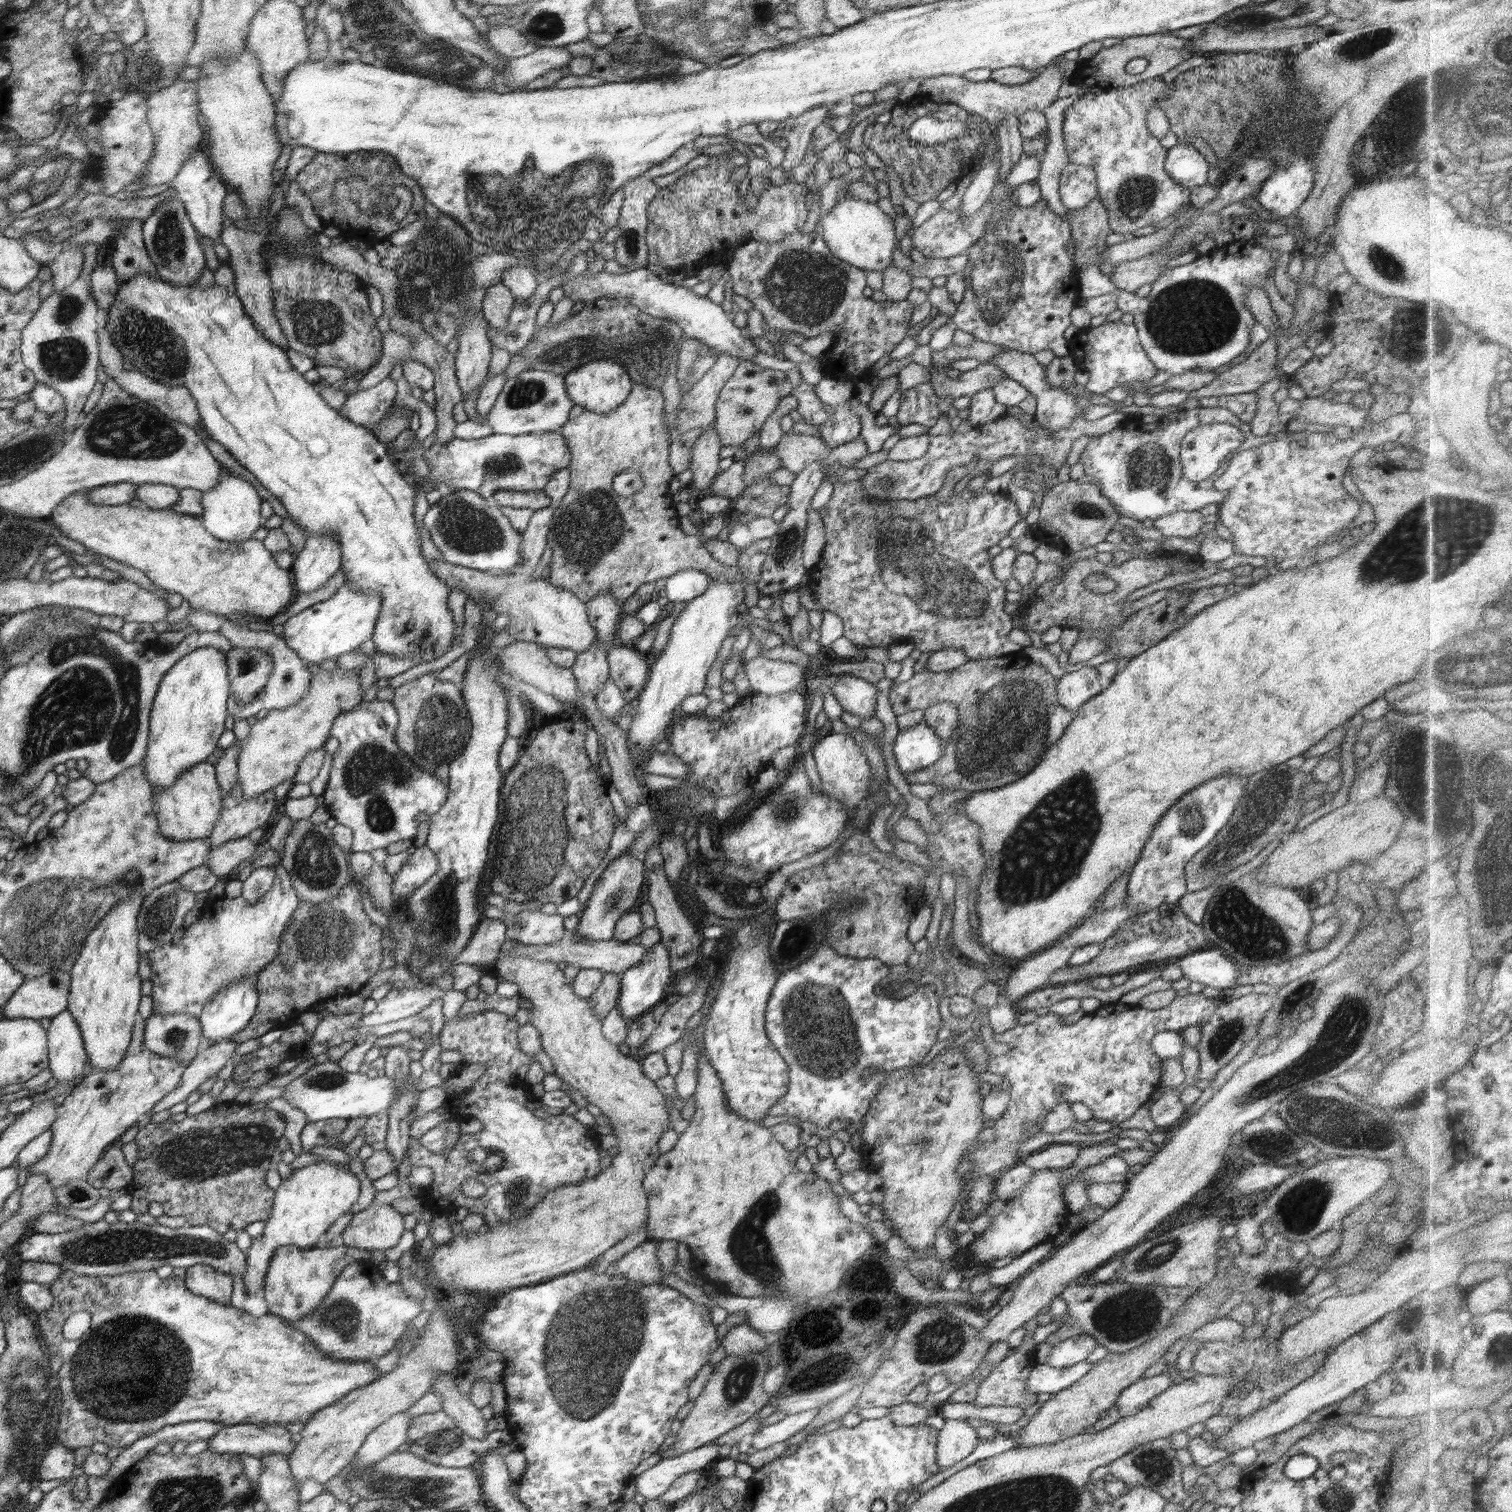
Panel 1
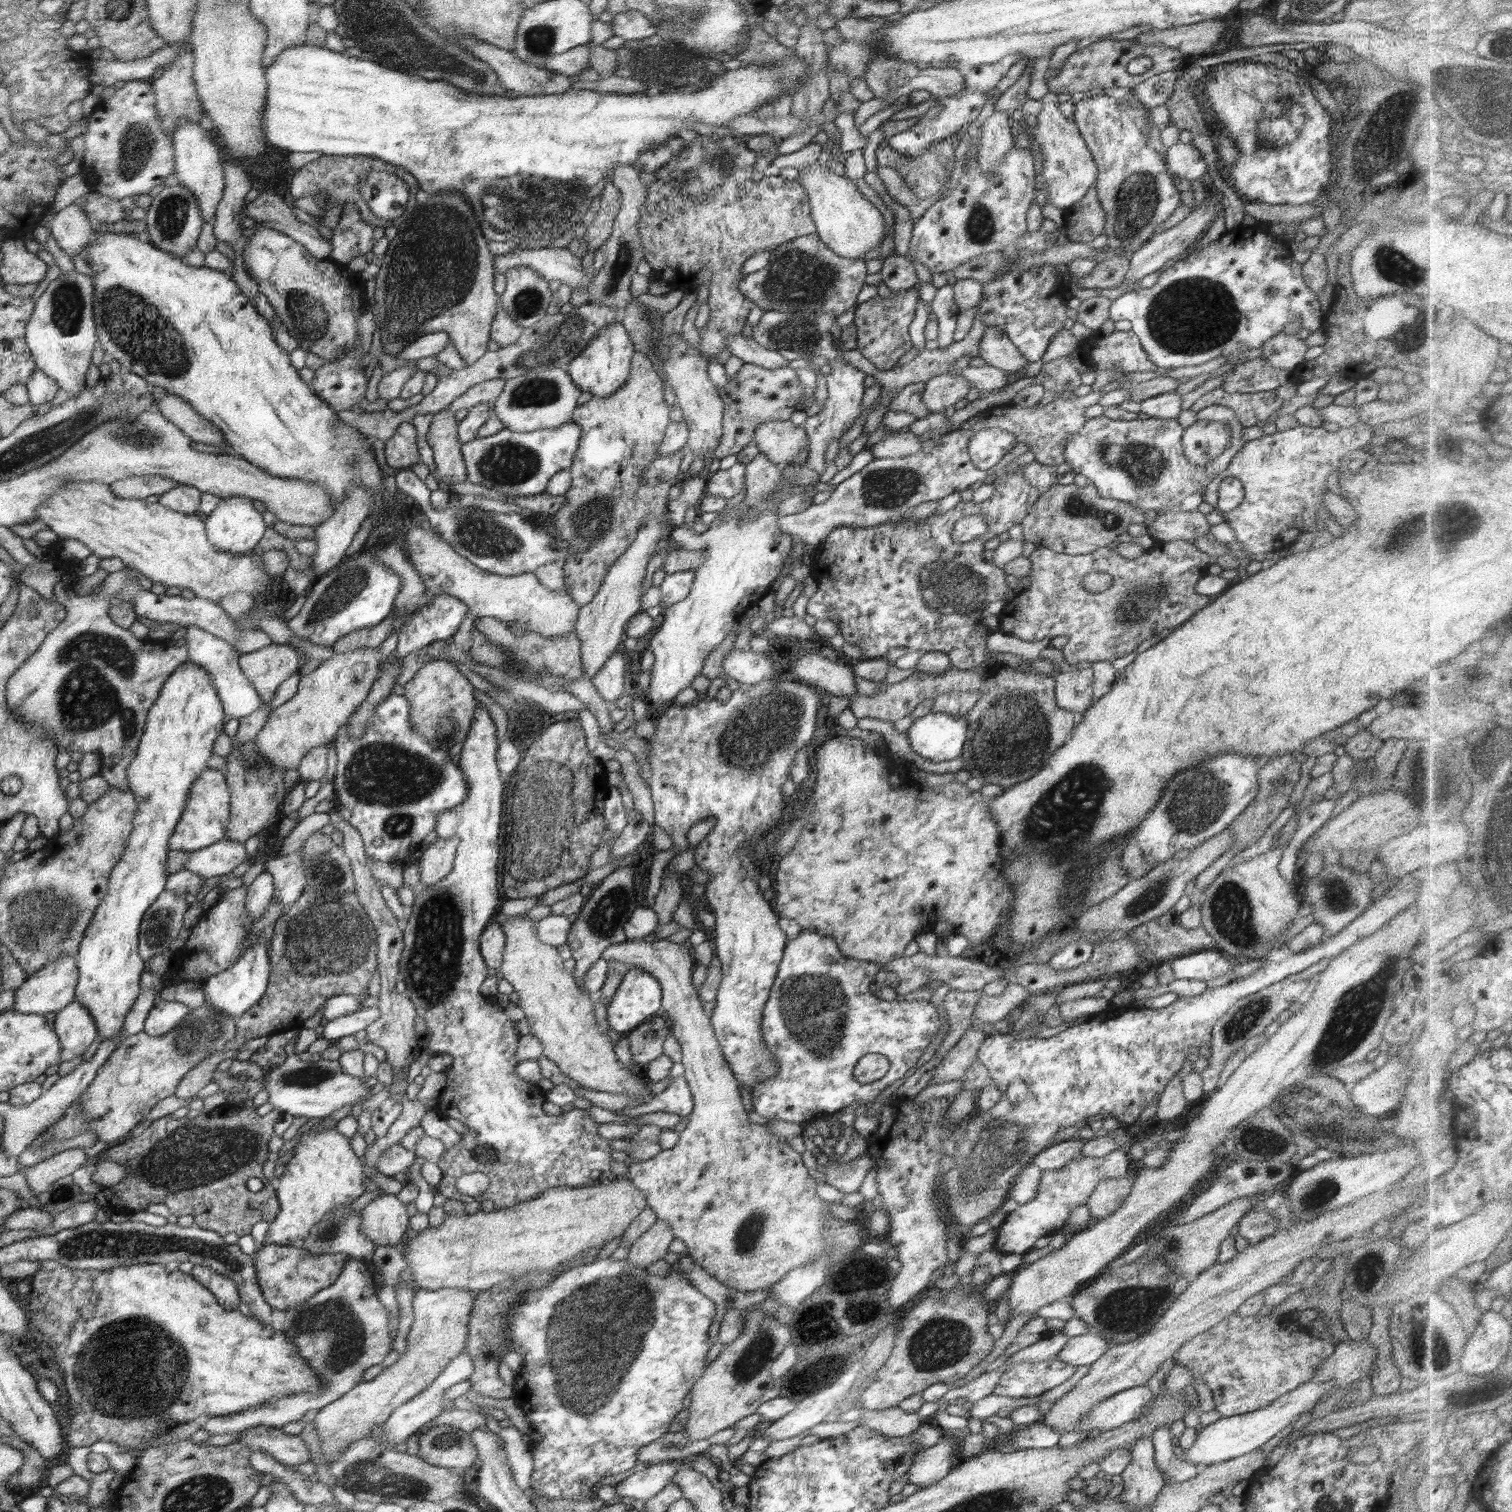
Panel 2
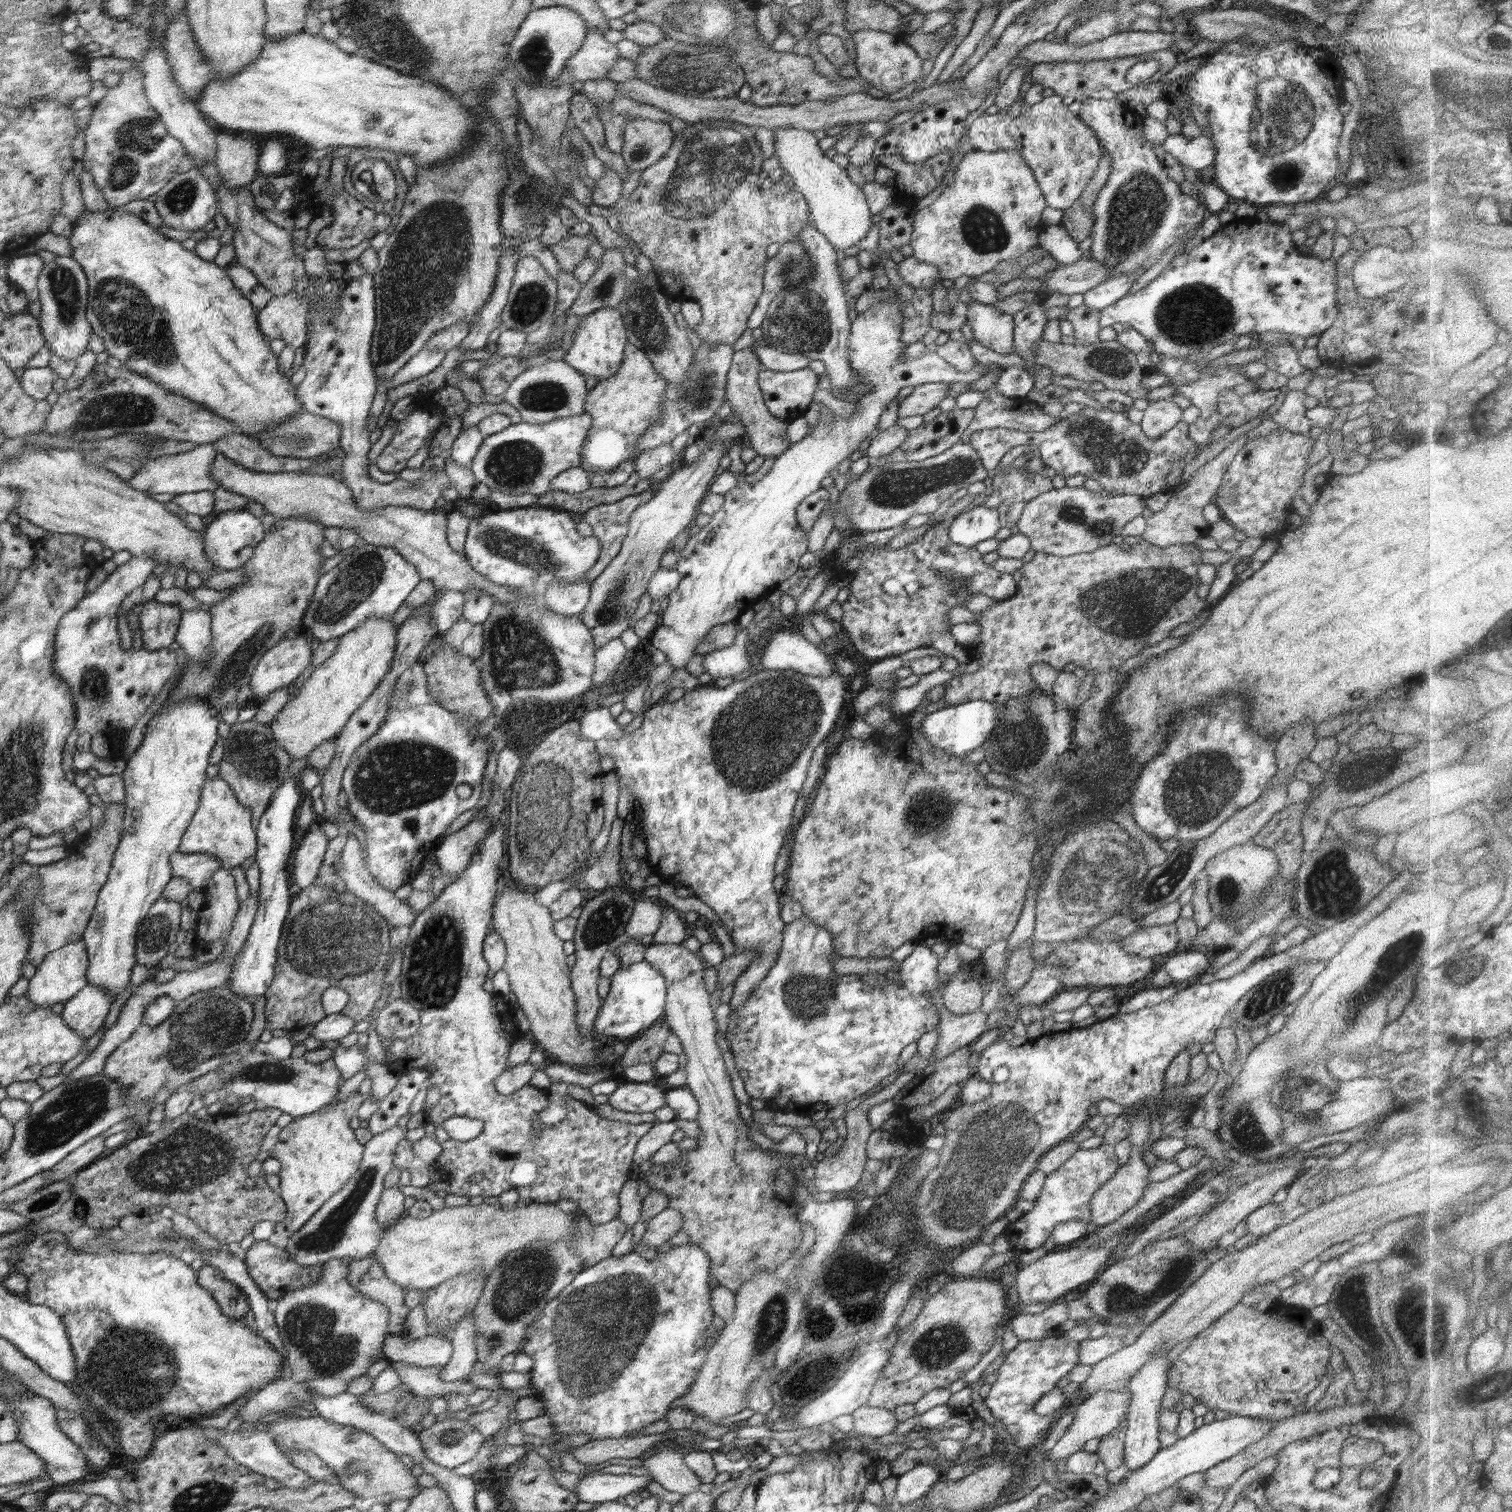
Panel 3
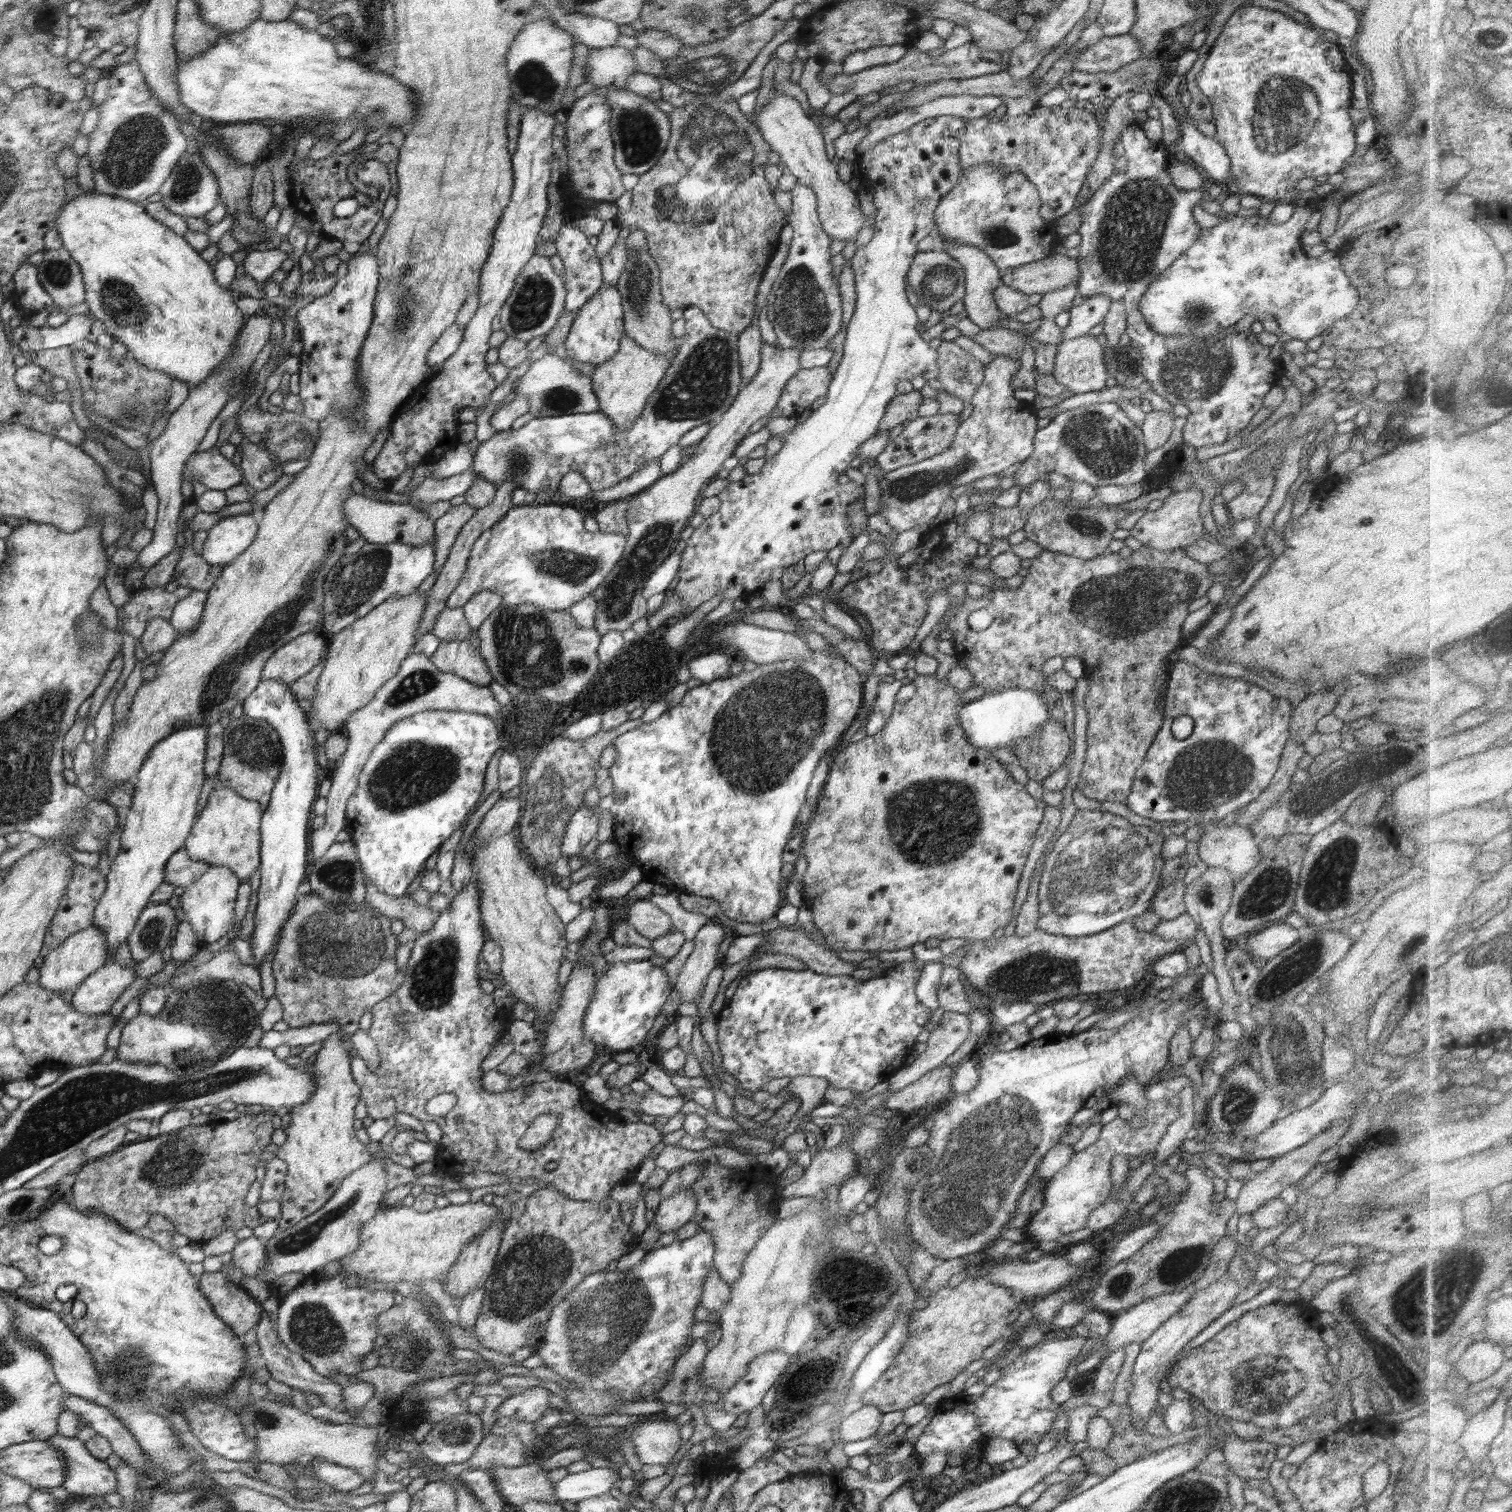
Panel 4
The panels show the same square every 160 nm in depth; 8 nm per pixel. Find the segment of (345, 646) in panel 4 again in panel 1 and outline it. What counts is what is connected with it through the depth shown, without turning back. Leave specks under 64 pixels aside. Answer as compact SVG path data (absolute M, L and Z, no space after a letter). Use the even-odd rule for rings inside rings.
M339 668L336 672L319 670L312 673L308 694L300 702L288 708L262 714L256 724L252 724L248 736L242 741L237 756L237 784L240 784L245 799L256 798L270 791L286 780L295 780L300 764L308 757L309 752L317 751L325 746L326 740L332 735L334 720L339 715L350 711L365 698L360 693L360 675L356 670L345 672Z

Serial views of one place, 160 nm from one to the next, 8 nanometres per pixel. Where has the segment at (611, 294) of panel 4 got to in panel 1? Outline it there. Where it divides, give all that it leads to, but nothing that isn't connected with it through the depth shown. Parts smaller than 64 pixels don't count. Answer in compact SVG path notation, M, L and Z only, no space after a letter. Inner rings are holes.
M599 358L565 374L565 387L570 400L585 410L598 414L618 408L628 398L634 383L626 369L611 358Z

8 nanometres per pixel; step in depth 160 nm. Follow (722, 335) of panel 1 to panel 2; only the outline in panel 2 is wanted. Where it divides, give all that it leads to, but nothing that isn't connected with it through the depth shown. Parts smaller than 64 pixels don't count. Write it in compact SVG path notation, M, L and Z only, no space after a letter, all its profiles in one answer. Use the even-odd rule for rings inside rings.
M546 247L539 249L515 248L503 255L496 255L495 272L505 273L512 267L529 266L544 280L556 279L562 284L568 284L571 290L583 288L587 291L593 275L592 267L585 267L581 259L576 257L568 248ZM742 333L726 337L725 345L730 350L731 356L737 356L746 364L755 364L768 370L786 367L789 362L785 353L765 348L752 337L746 337Z

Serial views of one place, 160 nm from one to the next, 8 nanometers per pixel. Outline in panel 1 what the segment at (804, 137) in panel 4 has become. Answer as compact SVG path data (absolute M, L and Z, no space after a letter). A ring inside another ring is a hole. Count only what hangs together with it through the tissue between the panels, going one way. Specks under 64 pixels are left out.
M846 191L838 198L831 212L820 217L818 225L821 226L819 232L827 248L836 258L847 262L850 266L868 272L883 271L892 264L892 254L896 248L894 223L877 204L856 200Z

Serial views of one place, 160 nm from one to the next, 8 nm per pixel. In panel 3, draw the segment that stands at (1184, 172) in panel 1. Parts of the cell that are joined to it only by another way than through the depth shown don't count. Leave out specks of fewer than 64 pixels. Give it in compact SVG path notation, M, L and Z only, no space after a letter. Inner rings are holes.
M1169 134L1163 142L1163 149L1183 167L1200 172L1214 162L1217 150L1212 144L1211 139L1204 134L1196 137Z

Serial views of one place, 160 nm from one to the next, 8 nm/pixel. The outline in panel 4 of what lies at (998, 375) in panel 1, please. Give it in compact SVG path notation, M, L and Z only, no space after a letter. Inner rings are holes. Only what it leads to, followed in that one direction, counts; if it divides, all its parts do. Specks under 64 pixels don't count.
M913 390L909 393L897 393L885 408L886 412L878 426L878 432L891 431L898 424L908 420L910 412L916 412L925 398L920 390Z

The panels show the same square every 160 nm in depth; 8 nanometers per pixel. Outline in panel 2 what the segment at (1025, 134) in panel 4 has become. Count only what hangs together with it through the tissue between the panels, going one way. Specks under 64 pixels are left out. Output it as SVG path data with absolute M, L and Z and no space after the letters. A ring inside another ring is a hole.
M1052 92L1046 94L1041 100L1040 111L1038 111L1038 125L1029 126L1029 131L1023 130L1021 135L1014 136L1014 138L1017 148L1020 147L1030 151L1032 140L1040 146L1042 160L1044 160L1042 178L1046 183L1047 200L1064 210L1081 202L1085 194L1095 186L1098 169L1075 120L1071 117L1062 116L1059 105L1058 94Z

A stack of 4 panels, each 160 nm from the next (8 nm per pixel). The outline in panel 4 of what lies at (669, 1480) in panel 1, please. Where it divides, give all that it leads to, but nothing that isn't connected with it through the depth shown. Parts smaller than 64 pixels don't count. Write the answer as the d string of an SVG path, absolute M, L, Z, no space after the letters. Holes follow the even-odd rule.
M590 1468L578 1474L568 1474L563 1480L554 1483L557 1500L562 1502L582 1502L597 1496L609 1494L618 1481L619 1474L608 1468Z

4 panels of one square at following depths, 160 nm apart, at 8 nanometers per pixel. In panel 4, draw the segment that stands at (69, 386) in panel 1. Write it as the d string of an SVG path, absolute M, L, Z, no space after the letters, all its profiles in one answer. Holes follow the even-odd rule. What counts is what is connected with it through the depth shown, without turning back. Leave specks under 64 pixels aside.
M63 246L45 250L37 275L46 292L53 297L52 309L66 313L72 306L85 302L85 284L79 264Z

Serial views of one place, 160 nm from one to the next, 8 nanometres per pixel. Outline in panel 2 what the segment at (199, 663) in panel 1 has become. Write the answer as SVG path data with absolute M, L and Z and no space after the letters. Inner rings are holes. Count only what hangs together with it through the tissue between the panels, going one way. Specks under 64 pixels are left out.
M186 661L174 670L166 679L161 694L150 708L145 721L145 732L141 736L137 756L129 764L127 776L129 787L135 792L138 800L138 815L134 818L134 831L127 844L121 862L111 871L110 886L107 895L93 917L92 923L85 932L80 951L76 955L77 967L80 969L80 982L77 984L78 1004L89 1009L98 1027L100 1043L119 1034L125 1026L125 1019L137 1002L140 993L140 976L144 972L144 960L140 958L140 931L142 920L158 895L164 891L168 874L166 863L169 854L169 838L173 835L177 822L185 810L189 790L195 780L204 772L216 738L222 732L224 712L221 698L218 698L213 678L202 665Z

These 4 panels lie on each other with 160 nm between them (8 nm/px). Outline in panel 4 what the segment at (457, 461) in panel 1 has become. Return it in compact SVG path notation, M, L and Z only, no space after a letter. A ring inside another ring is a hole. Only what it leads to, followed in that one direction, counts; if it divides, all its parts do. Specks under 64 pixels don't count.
M691 306L683 310L683 319L685 320L686 334L683 337L684 342L679 346L677 353L670 358L671 365L667 368L664 378L660 381L657 389L650 395L646 408L642 411L642 414L635 420L634 426L626 431L620 431L618 427L613 426L613 420L609 419L604 412L592 412L592 413L566 413L562 416L549 416L542 418L532 418L520 430L509 429L508 431L501 431L496 433L496 436L492 436L488 442L482 442L476 450L476 454L473 457L472 470L476 475L480 475L482 479L494 484L497 488L504 483L510 483L510 481L516 482L519 488L526 488L530 493L538 493L542 491L556 491L559 488L561 481L570 472L580 472L584 479L590 484L592 492L602 491L605 488L614 487L619 484L622 480L629 478L632 474L638 472L646 462L660 461L662 455L672 446L678 445L678 442L684 437L684 434L690 432L694 428L700 425L708 424L710 420L719 422L722 415L730 408L732 401L738 394L738 391L742 388L742 380L740 374L740 363L738 362L738 349L737 342L740 332L724 332L719 331L710 324L707 316L698 307Z

